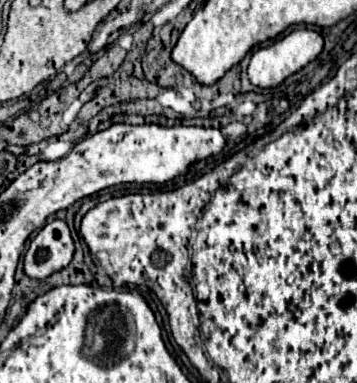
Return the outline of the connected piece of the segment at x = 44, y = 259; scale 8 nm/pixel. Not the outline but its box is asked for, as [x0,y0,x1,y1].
[24,219,74,279]

